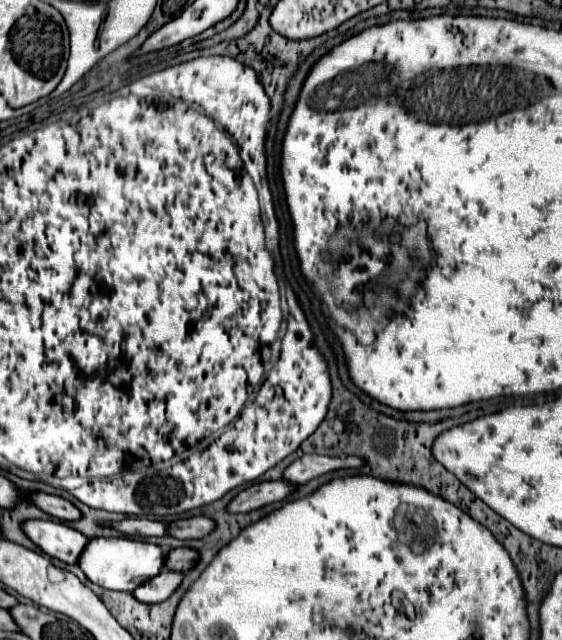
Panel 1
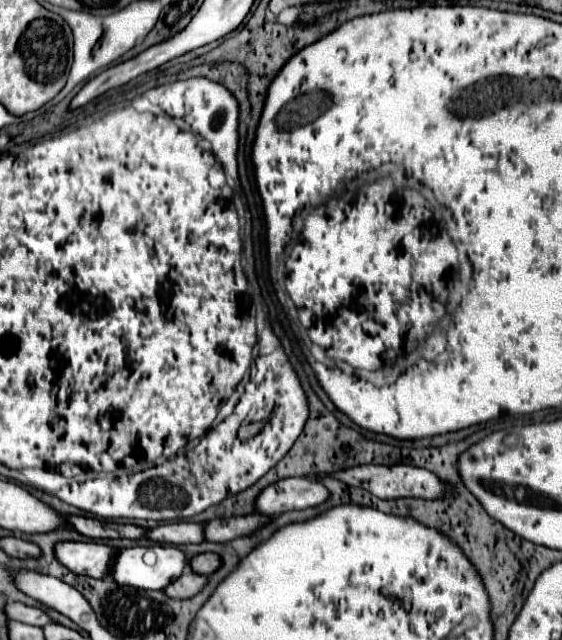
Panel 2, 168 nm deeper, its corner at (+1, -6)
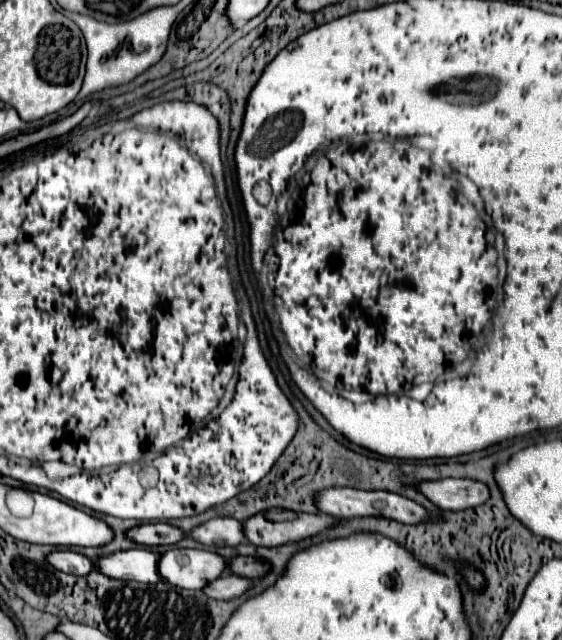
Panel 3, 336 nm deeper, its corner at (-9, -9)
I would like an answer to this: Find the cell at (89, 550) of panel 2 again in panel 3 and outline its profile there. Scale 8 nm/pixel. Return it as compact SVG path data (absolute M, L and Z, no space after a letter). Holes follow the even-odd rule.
M146 548L116 552L94 560L96 568L110 578L136 580L136 582L148 582L148 584L162 582L158 572L158 562L160 562L160 552L152 552Z

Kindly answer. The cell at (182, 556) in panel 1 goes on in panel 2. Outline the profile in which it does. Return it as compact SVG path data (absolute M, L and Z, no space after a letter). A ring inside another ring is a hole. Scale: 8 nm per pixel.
M200 553L190 559L190 569L198 575L210 575L220 567L220 557L216 553Z

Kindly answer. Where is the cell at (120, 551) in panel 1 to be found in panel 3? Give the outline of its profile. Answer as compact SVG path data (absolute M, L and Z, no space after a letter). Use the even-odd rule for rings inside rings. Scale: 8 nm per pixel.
M168 550L160 558L160 574L164 582L178 588L202 590L228 570L228 560L208 550Z

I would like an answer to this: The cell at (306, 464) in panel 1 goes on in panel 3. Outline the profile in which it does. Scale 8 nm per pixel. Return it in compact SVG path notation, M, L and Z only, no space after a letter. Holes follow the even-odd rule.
M444 478L422 482L420 492L430 498L440 510L466 510L484 504L490 498L490 488L478 480Z

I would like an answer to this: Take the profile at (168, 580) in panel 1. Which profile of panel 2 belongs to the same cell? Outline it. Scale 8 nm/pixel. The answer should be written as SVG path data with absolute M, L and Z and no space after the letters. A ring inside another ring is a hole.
M186 569L178 579L174 579L174 583L170 583L170 587L166 587L166 595L170 595L170 599L188 599L202 591L204 583L206 583L204 575Z

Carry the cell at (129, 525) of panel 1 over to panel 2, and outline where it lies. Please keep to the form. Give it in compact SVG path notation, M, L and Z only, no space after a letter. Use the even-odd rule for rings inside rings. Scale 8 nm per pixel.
M162 523L154 529L146 531L146 537L156 543L170 543L170 545L180 545L180 543L202 543L202 523Z

